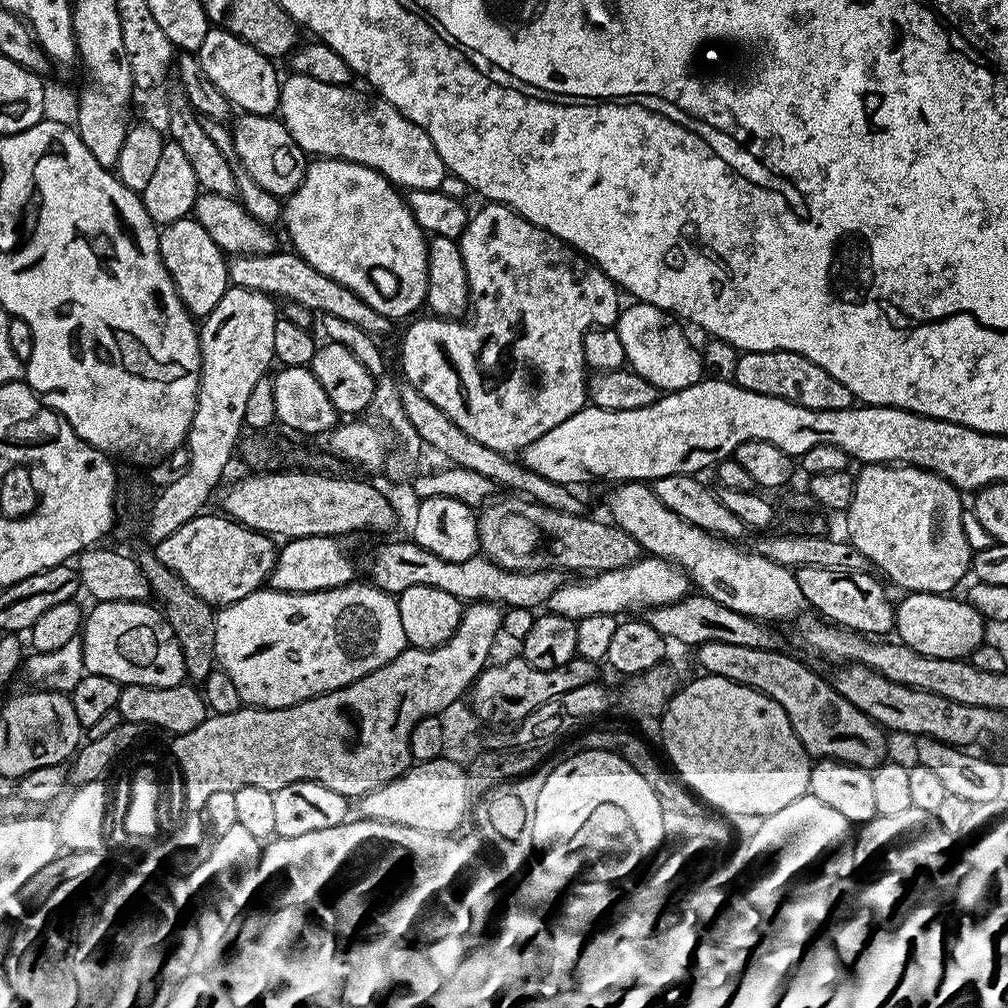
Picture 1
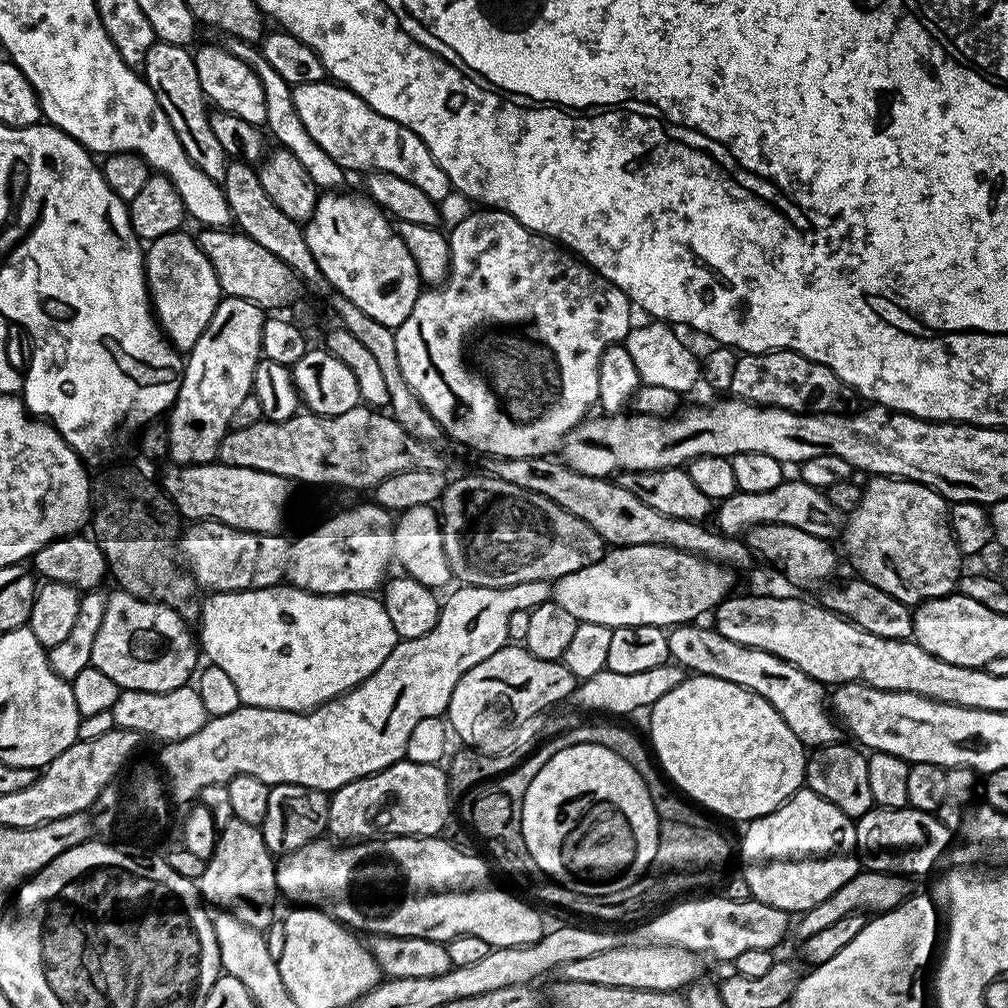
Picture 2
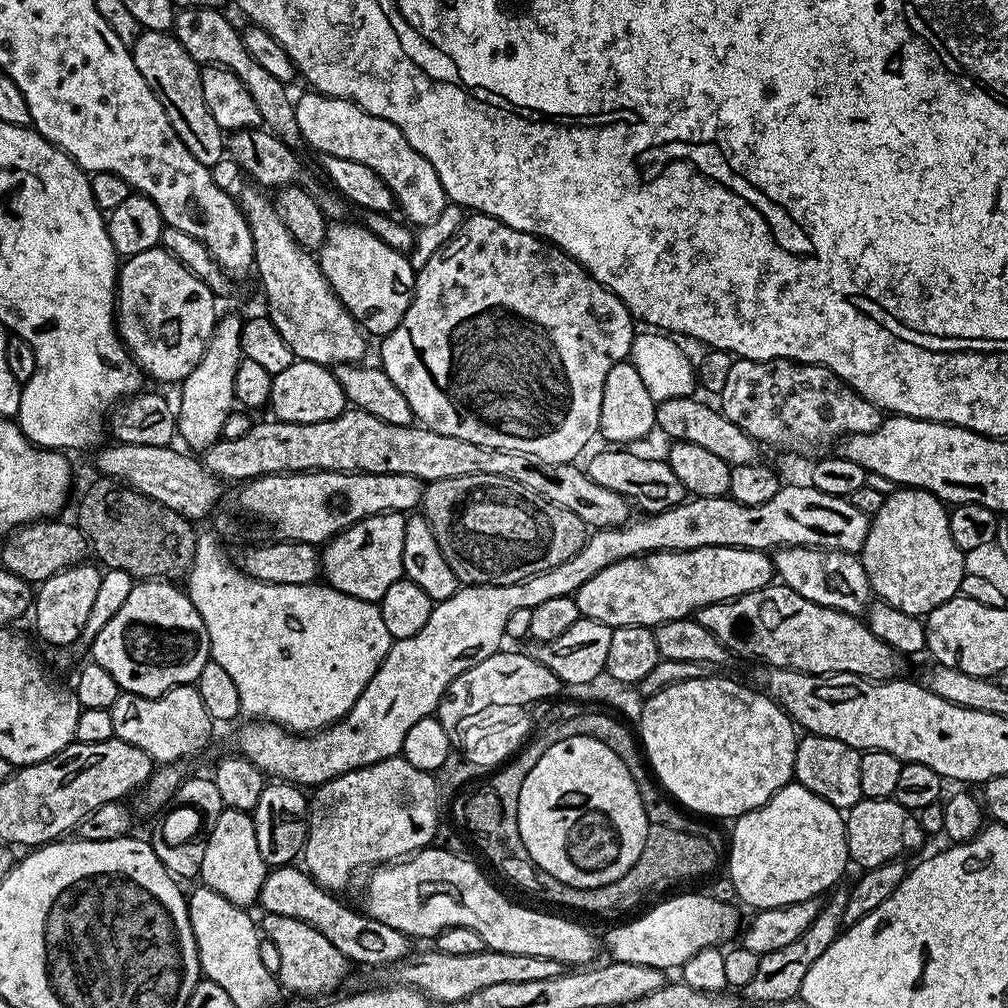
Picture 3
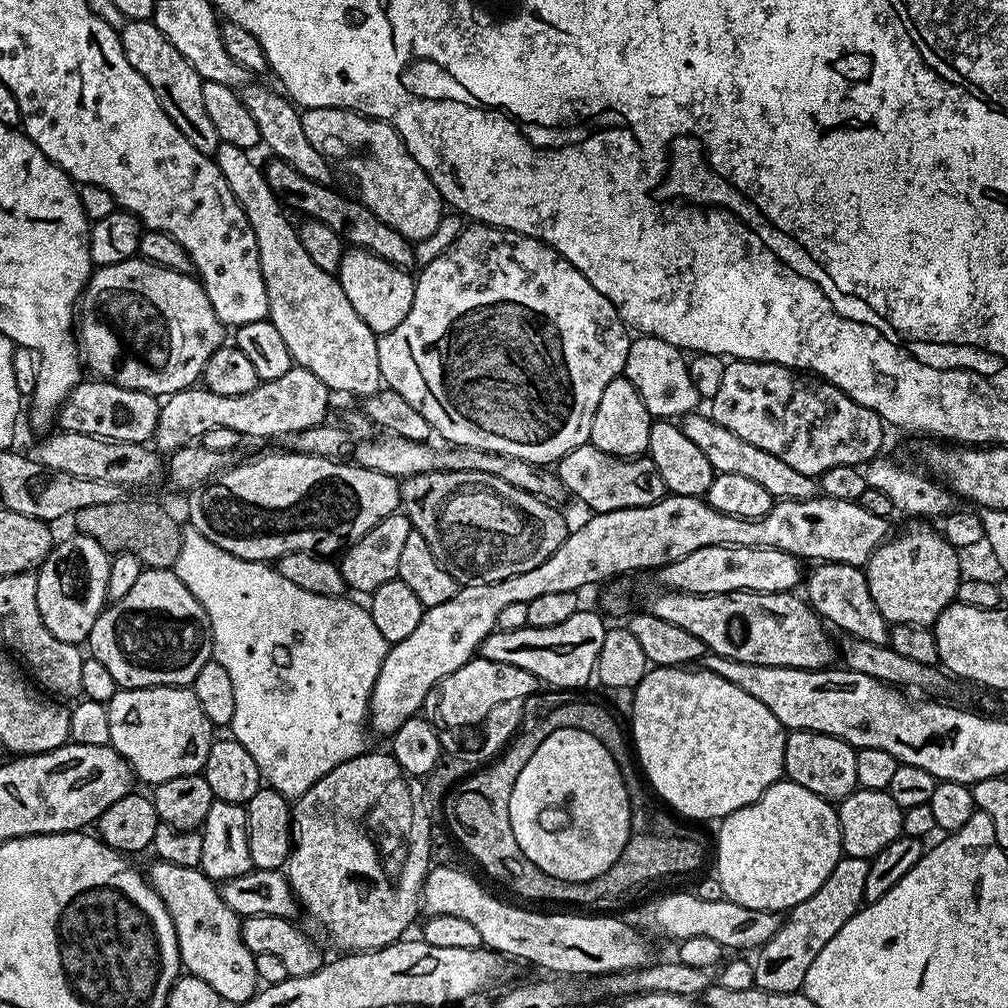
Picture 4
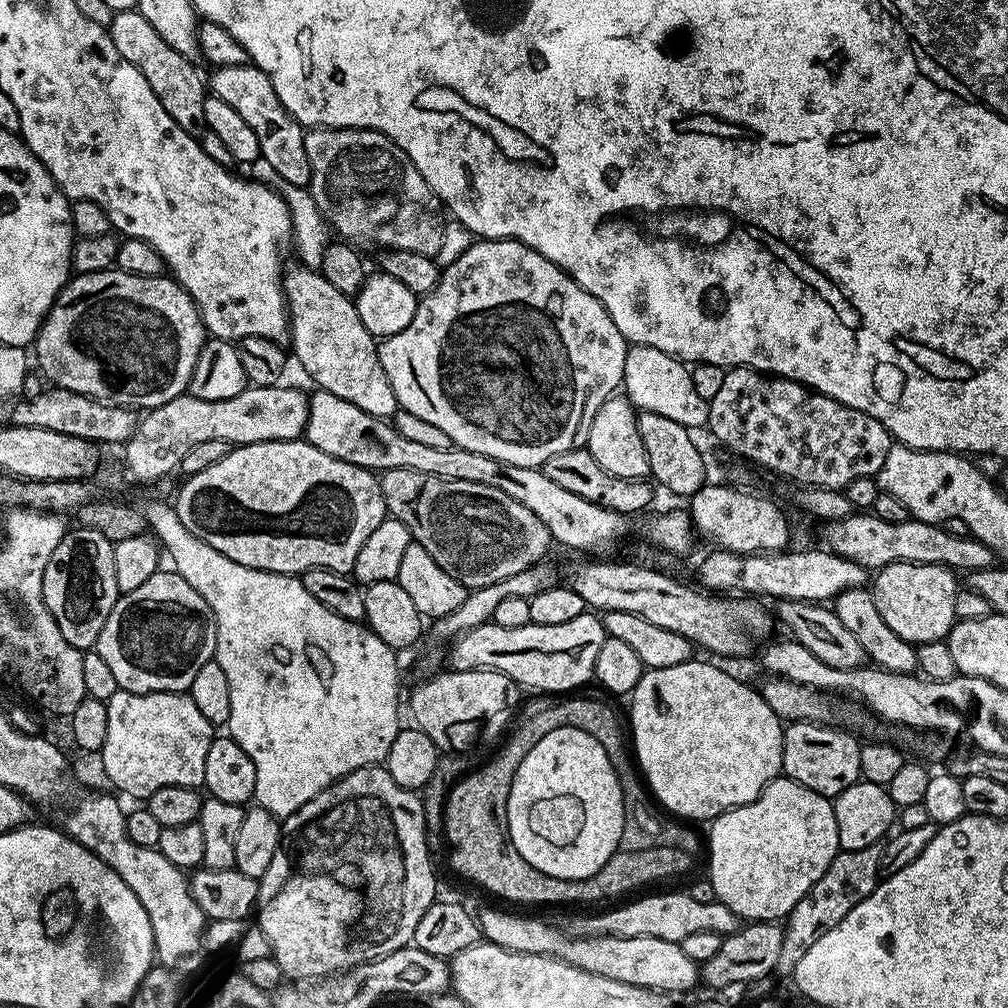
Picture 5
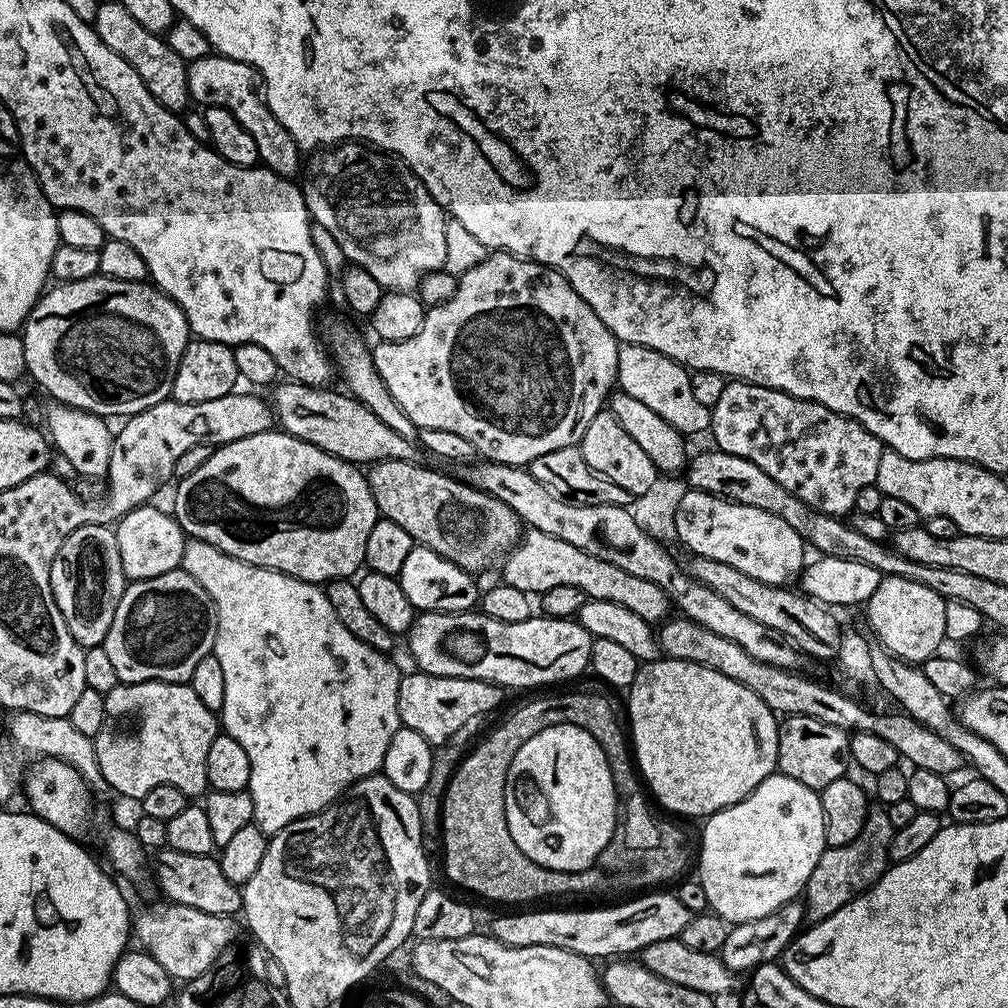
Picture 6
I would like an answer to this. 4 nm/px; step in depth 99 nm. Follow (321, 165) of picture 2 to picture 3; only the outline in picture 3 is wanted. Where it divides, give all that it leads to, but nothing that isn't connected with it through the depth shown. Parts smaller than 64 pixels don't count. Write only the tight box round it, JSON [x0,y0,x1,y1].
[174,8,302,147]

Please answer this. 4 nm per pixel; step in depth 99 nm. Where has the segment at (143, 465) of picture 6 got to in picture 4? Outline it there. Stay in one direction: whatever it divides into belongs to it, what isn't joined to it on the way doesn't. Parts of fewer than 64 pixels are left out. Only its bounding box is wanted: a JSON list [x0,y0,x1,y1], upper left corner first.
[154,366,330,454]

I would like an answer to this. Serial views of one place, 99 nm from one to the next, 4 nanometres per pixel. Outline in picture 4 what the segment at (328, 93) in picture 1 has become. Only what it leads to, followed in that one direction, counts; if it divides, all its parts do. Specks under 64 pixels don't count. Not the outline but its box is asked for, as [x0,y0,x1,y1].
[300,108,446,242]

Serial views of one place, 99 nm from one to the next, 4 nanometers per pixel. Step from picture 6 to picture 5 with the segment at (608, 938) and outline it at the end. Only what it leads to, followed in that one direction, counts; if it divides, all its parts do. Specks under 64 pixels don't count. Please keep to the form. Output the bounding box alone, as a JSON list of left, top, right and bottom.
[588,892,742,941]

